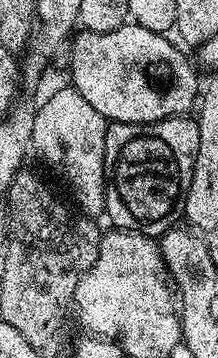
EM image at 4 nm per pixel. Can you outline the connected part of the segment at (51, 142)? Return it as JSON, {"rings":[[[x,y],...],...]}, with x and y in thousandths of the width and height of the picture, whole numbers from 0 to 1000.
{"rings":[[[326,240],[275,246],[202,293],[165,302],[156,330],[156,358],[142,411],[202,433],[202,447],[220,458],[275,458],[294,480],[330,500],[330,514],[349,522],[349,536],[367,545],[367,559],[408,581],[408,595],[477,592],[477,528],[486,522],[486,472],[477,464],[477,411],[486,408],[486,374],[495,372],[500,338],[477,332],[376,263],[358,263],[349,249]]]}

